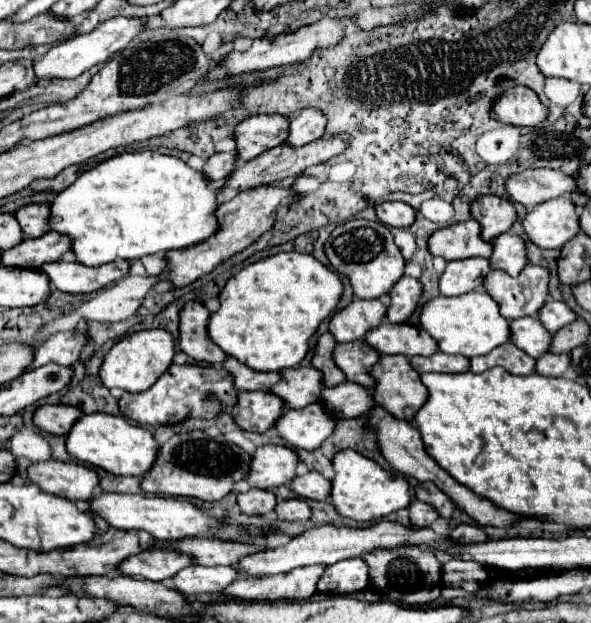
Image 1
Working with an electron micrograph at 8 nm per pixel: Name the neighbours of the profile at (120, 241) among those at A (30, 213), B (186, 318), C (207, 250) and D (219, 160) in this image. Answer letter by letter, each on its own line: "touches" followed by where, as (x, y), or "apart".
A: touches (47, 217)
B: apart
C: touches (200, 240)
D: touches (204, 176)

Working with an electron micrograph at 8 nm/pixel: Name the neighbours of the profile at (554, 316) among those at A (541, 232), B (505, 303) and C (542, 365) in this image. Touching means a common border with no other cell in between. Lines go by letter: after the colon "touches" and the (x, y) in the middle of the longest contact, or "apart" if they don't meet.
A: apart
B: touches (541, 307)
C: apart

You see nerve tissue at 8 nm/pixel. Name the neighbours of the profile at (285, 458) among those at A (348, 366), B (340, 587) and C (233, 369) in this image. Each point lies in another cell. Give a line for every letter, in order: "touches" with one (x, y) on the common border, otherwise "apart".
A: apart
B: apart
C: apart

